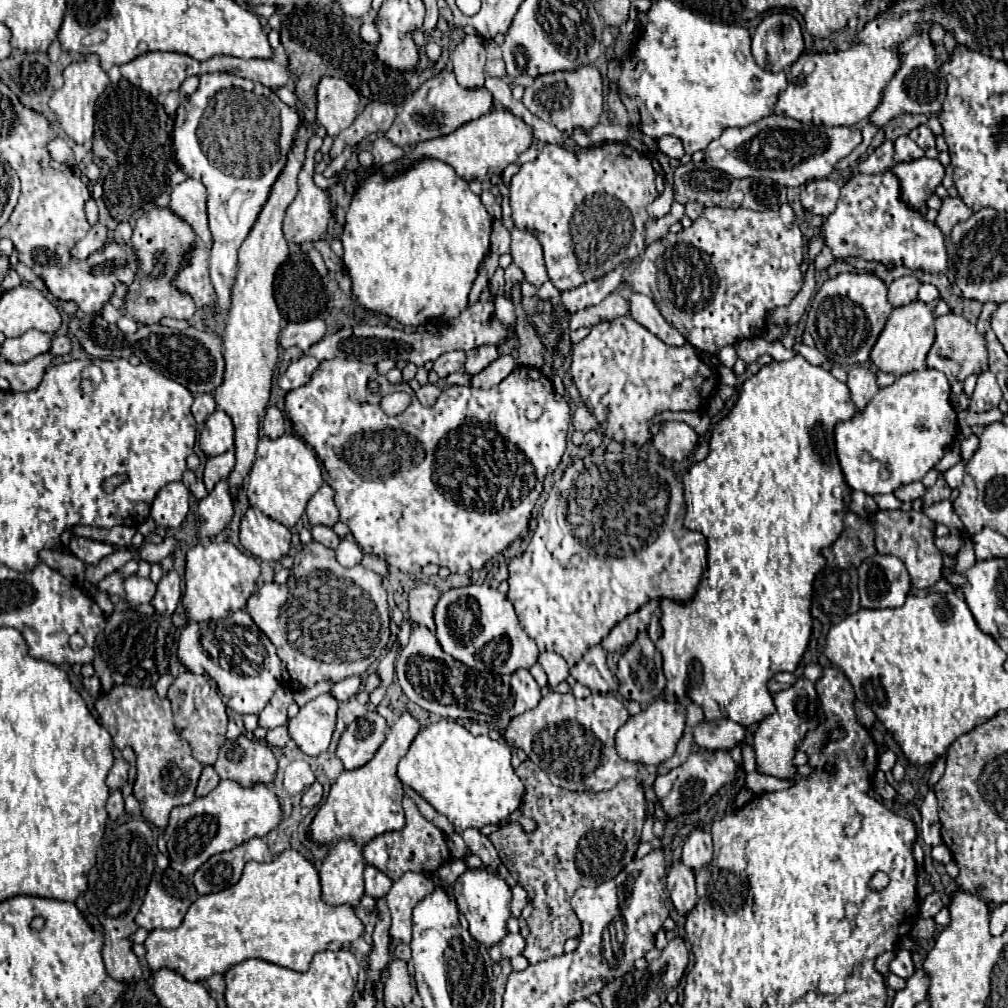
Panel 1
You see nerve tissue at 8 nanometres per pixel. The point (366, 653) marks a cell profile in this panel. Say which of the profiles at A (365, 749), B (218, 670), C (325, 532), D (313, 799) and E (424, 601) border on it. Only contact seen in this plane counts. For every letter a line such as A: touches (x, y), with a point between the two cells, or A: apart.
A: apart
B: touches (267, 636)
C: touches (324, 545)
D: apart
E: apart

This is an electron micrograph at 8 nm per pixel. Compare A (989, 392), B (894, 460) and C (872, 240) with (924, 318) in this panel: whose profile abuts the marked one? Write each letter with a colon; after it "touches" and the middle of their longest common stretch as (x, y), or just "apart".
A: apart
B: touches (913, 371)
C: apart

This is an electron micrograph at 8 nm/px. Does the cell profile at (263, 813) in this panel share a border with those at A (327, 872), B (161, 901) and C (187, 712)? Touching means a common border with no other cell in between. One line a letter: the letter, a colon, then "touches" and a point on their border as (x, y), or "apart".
A: apart
B: touches (180, 872)
C: apart

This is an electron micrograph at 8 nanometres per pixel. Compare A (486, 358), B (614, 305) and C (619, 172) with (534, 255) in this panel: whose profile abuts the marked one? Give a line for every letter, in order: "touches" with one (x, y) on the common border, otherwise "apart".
A: apart
B: apart
C: touches (540, 245)

